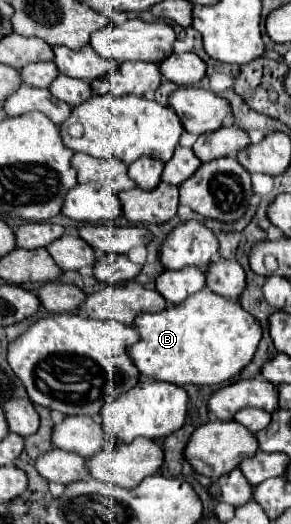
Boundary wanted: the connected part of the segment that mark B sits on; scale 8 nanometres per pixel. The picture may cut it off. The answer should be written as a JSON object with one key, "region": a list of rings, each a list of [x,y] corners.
{"region":[[[199,291],[187,297],[187,301],[167,305],[157,313],[139,313],[133,321],[133,327],[139,331],[139,341],[129,345],[129,357],[135,361],[141,377],[175,385],[219,385],[233,379],[251,361],[261,339],[259,323],[239,303],[233,303],[211,291]]]}

